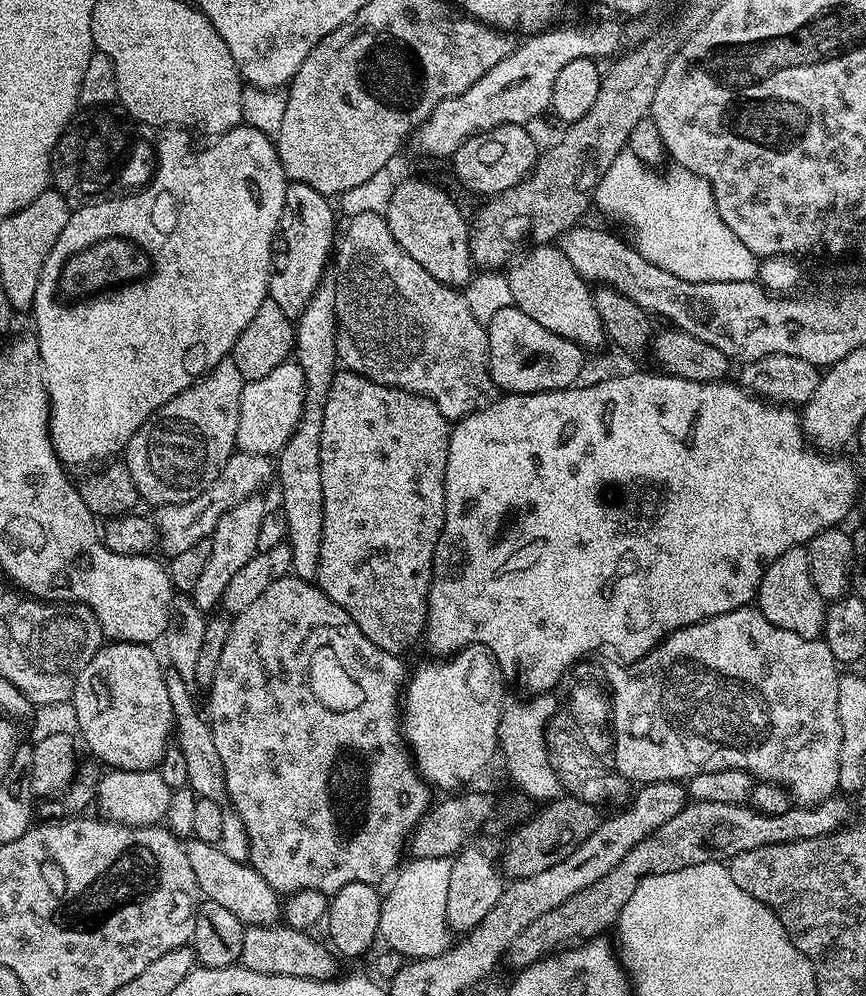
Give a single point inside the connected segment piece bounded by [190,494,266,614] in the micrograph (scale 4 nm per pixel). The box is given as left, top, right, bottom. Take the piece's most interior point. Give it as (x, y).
(234, 540)

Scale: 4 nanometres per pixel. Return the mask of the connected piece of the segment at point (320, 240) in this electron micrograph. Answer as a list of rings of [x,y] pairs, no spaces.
[[[289,183],[286,198],[280,215],[279,235],[284,236],[284,257],[279,257],[278,267],[268,279],[268,299],[278,302],[282,314],[293,318],[302,314],[306,302],[314,290],[325,279],[324,267],[329,267],[334,245],[338,240],[336,216],[332,213],[333,201],[327,196],[318,194],[305,184]]]

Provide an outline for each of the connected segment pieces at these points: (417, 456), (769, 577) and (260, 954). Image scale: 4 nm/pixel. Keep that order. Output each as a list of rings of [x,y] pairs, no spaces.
[[[347,370],[337,371],[332,378],[330,386],[330,394],[326,398],[326,410],[322,418],[322,442],[320,443],[320,473],[322,474],[322,546],[320,547],[320,565],[316,571],[315,583],[323,592],[334,602],[338,602],[338,606],[342,606],[342,610],[346,610],[346,614],[350,614],[350,618],[354,618],[354,626],[358,626],[358,630],[362,630],[362,634],[366,634],[366,638],[370,638],[370,642],[374,642],[374,646],[378,646],[382,650],[386,650],[390,654],[403,657],[404,652],[408,652],[416,643],[421,643],[422,633],[426,627],[428,619],[428,588],[432,584],[432,559],[434,558],[434,550],[436,543],[440,537],[440,531],[444,529],[444,467],[446,466],[446,458],[448,457],[448,434],[450,431],[450,422],[442,414],[442,410],[438,410],[438,406],[434,406],[434,402],[430,402],[425,396],[419,396],[413,392],[404,392],[401,388],[388,388],[385,384],[379,384],[373,380],[368,380],[365,376],[360,376],[356,372]]]
[[[807,547],[786,550],[786,554],[779,556],[766,570],[766,574],[762,574],[755,603],[763,616],[774,622],[774,626],[782,630],[790,630],[802,638],[818,640],[821,639],[824,630],[826,601],[822,598],[822,594],[818,594],[818,590],[814,590],[814,582],[810,578],[809,570]]]
[[[284,922],[253,924],[245,927],[239,963],[258,974],[274,974],[307,980],[331,980],[337,975],[337,957],[327,947],[324,949],[310,935],[312,934],[289,927]]]

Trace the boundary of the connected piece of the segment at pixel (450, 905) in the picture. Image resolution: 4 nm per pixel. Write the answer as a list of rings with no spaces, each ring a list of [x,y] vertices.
[[[485,838],[469,842],[456,853],[448,865],[448,885],[446,886],[446,922],[453,933],[463,934],[490,914],[494,902],[502,894],[505,881],[498,867],[498,848]]]

